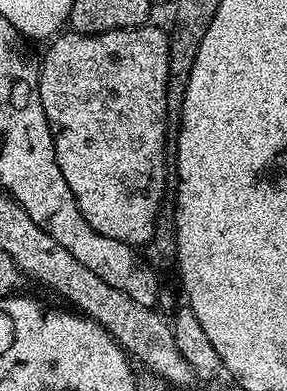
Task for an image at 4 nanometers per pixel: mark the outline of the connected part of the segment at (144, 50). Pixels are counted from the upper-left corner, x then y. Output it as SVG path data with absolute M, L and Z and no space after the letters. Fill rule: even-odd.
M155 25L116 29L99 35L62 33L49 44L46 56L41 56L38 69L40 101L50 131L54 134L54 152L64 173L84 221L112 237L112 241L127 243L135 249L149 243L158 220L166 187L166 82L170 36Z

